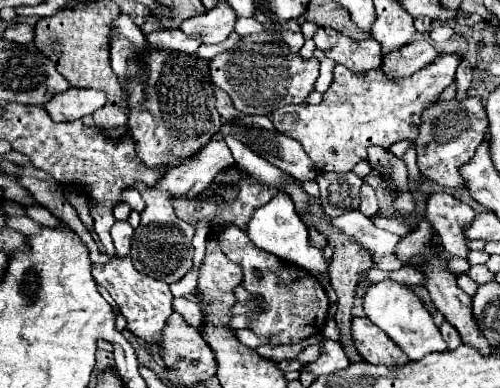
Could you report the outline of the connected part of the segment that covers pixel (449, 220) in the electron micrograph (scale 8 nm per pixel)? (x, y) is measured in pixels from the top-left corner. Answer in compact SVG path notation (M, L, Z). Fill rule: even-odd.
M431 193L425 199L425 219L433 225L449 255L467 257L469 249L467 239L463 237L463 227L469 225L473 217L475 211L449 193Z

